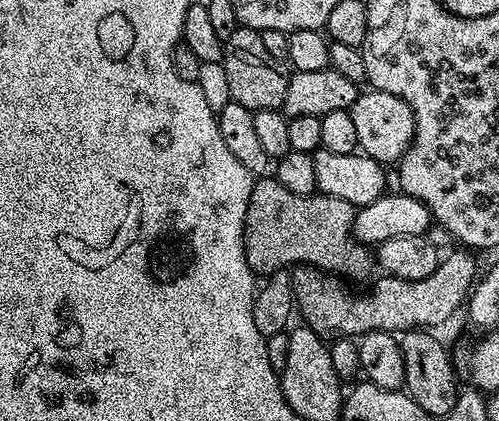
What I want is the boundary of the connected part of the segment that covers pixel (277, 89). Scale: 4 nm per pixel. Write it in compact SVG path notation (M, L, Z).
M240 26L223 44L222 65L225 69L225 77L229 81L229 93L231 102L245 105L245 109L250 111L278 111L282 108L287 92L288 72L283 72L284 64L265 49L265 44L261 42L259 32L251 27Z

